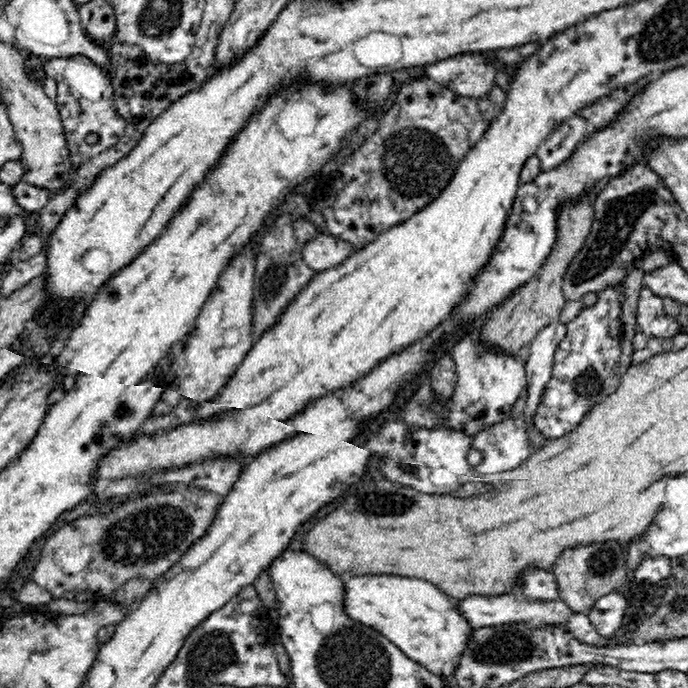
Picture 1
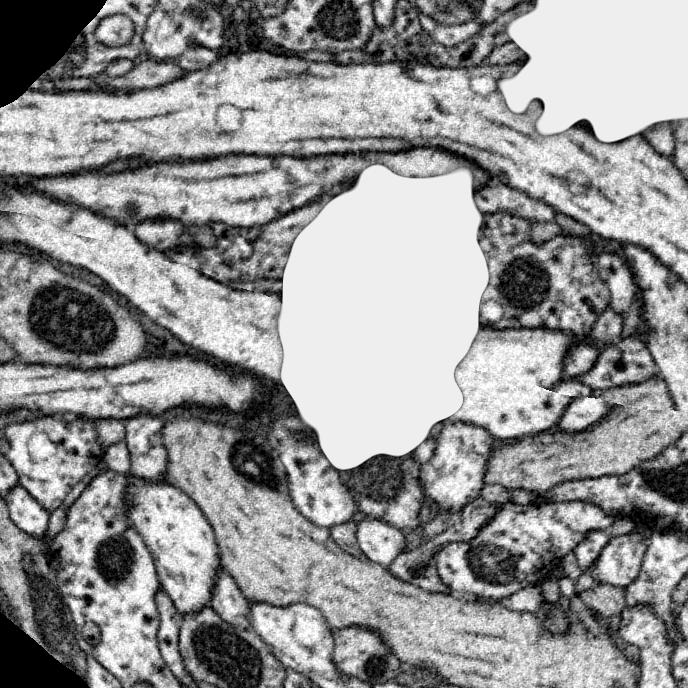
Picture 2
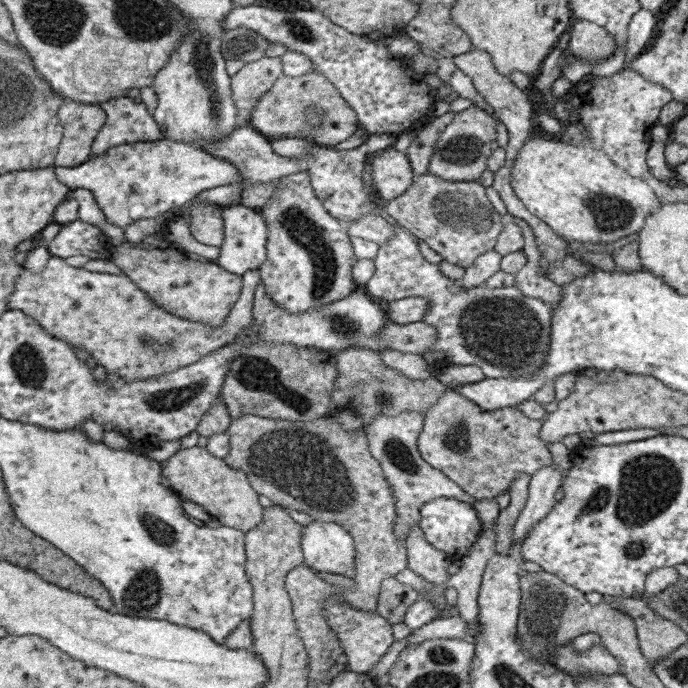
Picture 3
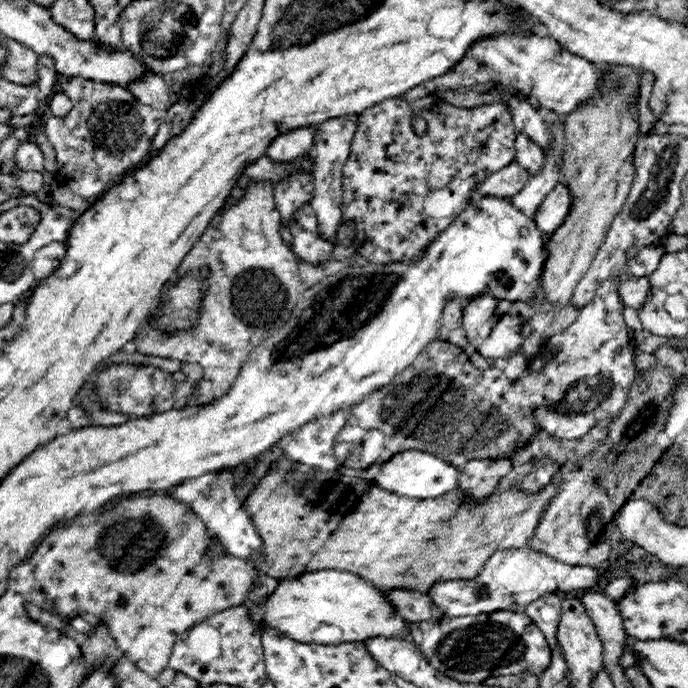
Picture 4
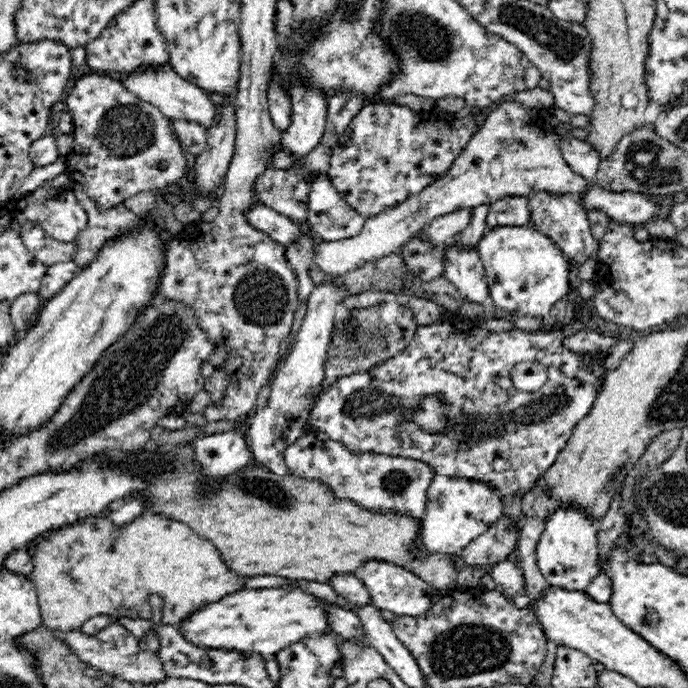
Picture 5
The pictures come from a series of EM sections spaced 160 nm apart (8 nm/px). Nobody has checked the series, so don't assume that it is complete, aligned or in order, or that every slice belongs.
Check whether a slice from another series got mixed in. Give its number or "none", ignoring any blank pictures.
3

